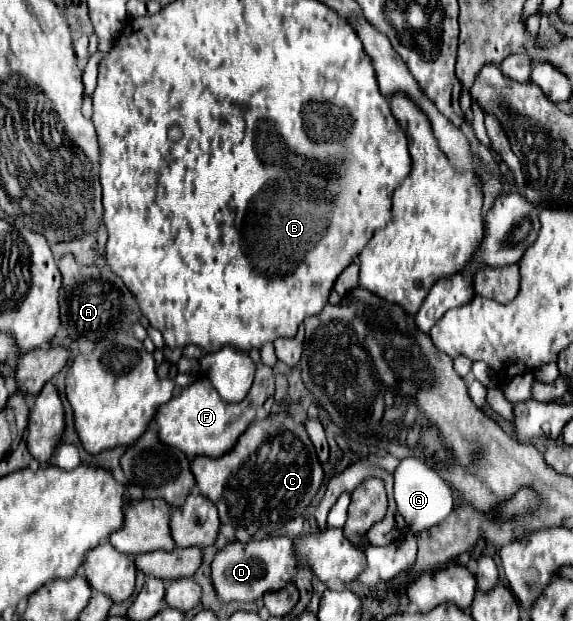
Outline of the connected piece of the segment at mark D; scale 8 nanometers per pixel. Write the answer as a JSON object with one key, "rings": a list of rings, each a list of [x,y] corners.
{"rings":[[[264,538],[250,542],[232,542],[220,550],[212,562],[212,582],[222,602],[254,602],[266,592],[274,592],[292,580],[294,544],[290,538]]]}

